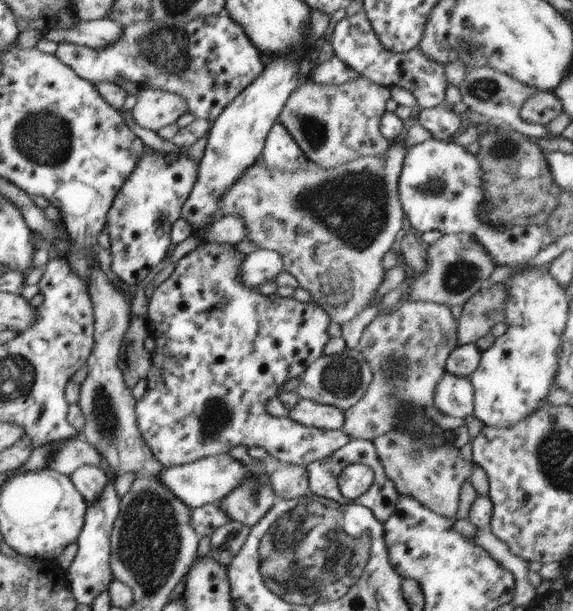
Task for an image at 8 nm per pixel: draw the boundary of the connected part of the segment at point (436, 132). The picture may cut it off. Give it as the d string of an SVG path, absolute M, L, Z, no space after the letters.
M447 102L422 110L419 115L421 126L429 130L433 139L446 140L460 130L462 114L454 111Z

